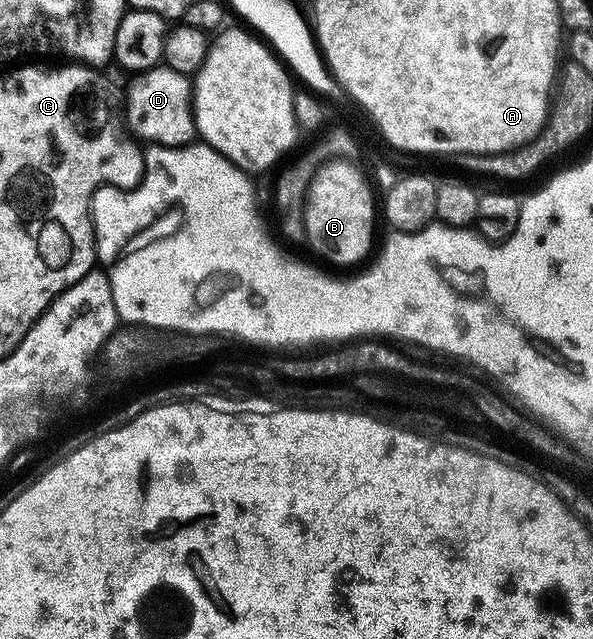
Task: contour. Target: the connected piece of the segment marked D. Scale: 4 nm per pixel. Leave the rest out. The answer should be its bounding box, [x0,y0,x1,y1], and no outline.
[128,64,197,146]

